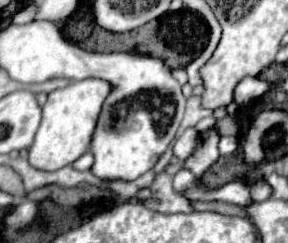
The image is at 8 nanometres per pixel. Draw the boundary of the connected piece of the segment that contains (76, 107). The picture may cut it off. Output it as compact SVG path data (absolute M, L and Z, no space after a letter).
M99 78L71 82L65 88L51 92L43 106L43 118L35 134L33 146L29 148L29 164L39 170L59 170L83 156L91 144L101 106L109 94L111 84Z

